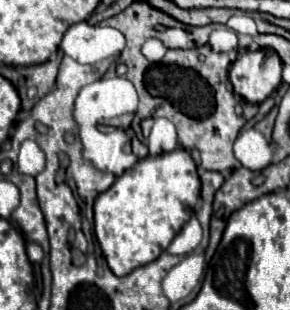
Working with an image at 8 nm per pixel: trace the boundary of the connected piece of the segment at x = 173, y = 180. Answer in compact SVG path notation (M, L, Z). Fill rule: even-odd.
M174 149L170 153L140 159L132 169L116 177L114 185L102 195L98 195L94 203L94 233L112 273L118 277L124 277L134 269L148 265L160 253L164 253L170 241L174 239L174 235L190 219L198 197L200 197L200 179L198 179L196 163L190 151L186 149Z

